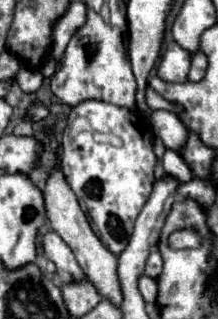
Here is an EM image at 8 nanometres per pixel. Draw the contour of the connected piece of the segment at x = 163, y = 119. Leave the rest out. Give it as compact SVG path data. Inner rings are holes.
M155 111L151 115L151 125L155 135L165 143L167 149L173 149L175 153L183 155L185 143L189 139L189 131L185 129L185 123L177 115L169 111Z

